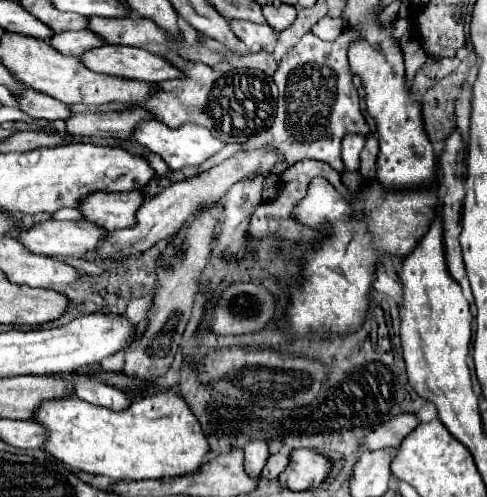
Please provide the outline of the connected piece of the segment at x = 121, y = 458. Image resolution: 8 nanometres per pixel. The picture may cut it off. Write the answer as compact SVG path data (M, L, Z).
M164 391L152 397L144 397L132 403L130 409L118 413L106 407L90 405L88 401L80 401L78 397L44 401L44 405L34 415L34 421L42 423L50 435L46 439L46 451L66 463L70 469L106 475L116 481L140 481L140 479L164 479L178 477L202 471L208 463L210 443L198 425L198 419L186 405L186 401L176 391Z

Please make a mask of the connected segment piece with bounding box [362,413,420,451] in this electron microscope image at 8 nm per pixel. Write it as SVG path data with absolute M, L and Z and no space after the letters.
M402 413L394 419L390 419L386 425L380 425L374 433L368 433L362 441L362 447L368 449L382 449L382 447L398 447L404 437L408 437L416 427L420 419L414 413Z

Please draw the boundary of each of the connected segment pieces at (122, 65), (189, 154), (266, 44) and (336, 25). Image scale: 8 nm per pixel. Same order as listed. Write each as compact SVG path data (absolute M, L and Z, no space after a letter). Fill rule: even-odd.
M104 45L84 53L80 59L92 71L126 79L160 83L184 77L184 73L164 57L130 45Z
M144 121L142 125L138 125L134 139L146 145L152 153L162 155L162 159L168 163L170 169L184 169L186 165L202 165L208 157L216 155L224 147L224 143L218 141L214 135L210 135L208 129L196 125L182 125L182 129L168 129L160 121Z
M230 21L236 37L246 43L246 47L260 47L270 51L276 43L276 33L268 23L252 23L252 21Z
M322 17L312 29L314 35L326 35L328 41L334 41L342 31L344 31L342 21L340 19L332 19L332 17Z

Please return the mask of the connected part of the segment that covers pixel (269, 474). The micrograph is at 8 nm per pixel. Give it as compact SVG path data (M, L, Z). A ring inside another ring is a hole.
M278 451L268 457L268 463L264 465L260 475L264 475L266 479L274 479L288 467L288 463L290 463L290 451Z

